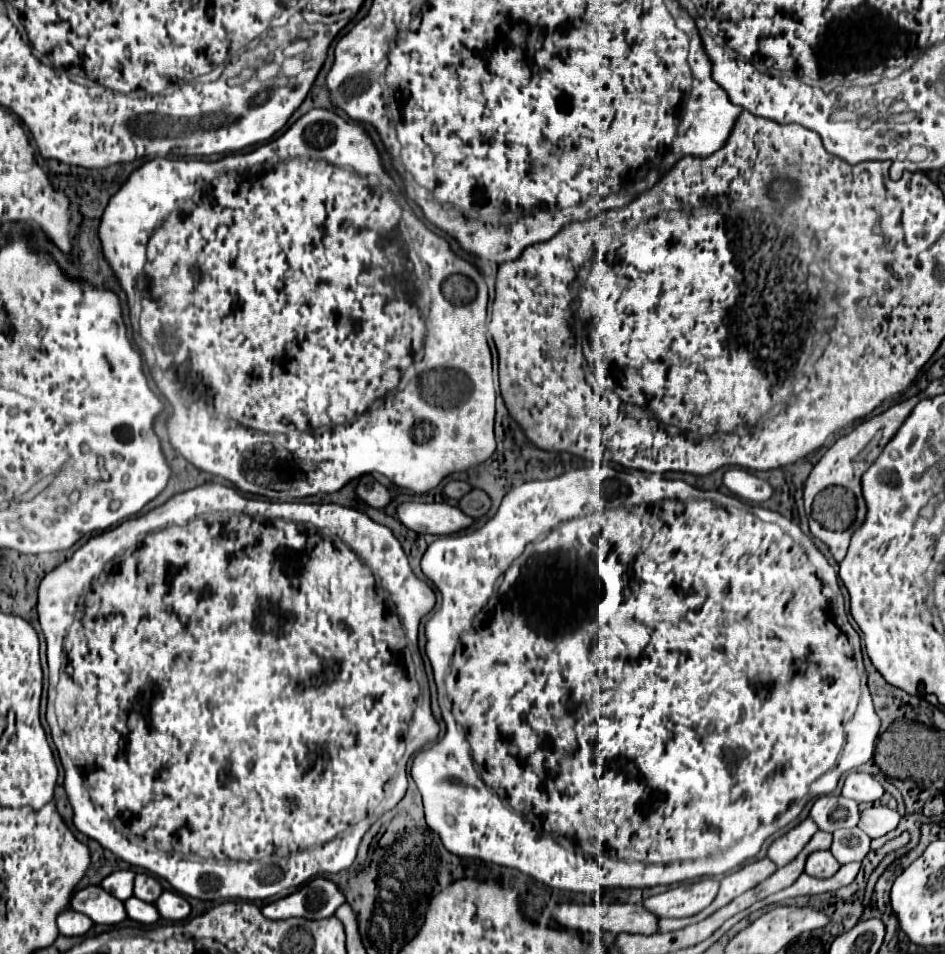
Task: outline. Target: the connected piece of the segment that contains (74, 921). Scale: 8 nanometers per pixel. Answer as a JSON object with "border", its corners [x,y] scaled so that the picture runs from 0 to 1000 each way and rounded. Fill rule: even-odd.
{"border":[[[69,954],[60,962],[60,971],[62,971],[62,977],[67,981],[88,981],[98,971],[98,964],[92,962],[90,958],[86,958],[86,956]]]}

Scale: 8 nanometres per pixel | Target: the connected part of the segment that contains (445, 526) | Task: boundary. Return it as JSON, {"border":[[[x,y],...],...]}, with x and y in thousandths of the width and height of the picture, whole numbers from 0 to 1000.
{"border":[[[429,526],[420,532],[420,543],[443,560],[481,560],[496,553],[503,545],[490,539],[484,530],[477,528],[446,528],[446,526]]]}

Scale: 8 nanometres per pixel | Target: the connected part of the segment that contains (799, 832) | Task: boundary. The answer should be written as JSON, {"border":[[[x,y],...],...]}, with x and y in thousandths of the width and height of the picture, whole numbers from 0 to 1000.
{"border":[[[852,857],[846,866],[837,868],[831,876],[822,878],[812,897],[822,906],[822,908],[831,908],[835,904],[839,904],[843,899],[843,895],[852,889],[852,885],[860,878],[860,874],[865,872],[865,864],[858,860],[858,857]]]}

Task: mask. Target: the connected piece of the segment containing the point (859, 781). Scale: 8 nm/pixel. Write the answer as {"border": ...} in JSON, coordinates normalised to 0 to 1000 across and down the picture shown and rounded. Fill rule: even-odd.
{"border":[[[901,809],[894,816],[894,824],[892,824],[892,834],[907,839],[907,841],[926,841],[937,832],[934,824],[915,809]]]}

